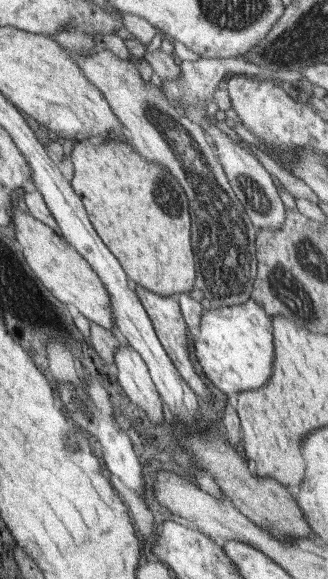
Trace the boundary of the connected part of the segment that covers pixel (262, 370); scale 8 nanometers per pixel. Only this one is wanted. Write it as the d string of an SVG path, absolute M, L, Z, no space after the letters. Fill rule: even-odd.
M256 299L203 312L198 330L200 333L192 338L198 363L222 393L252 390L268 383L274 363L273 327L264 306Z

